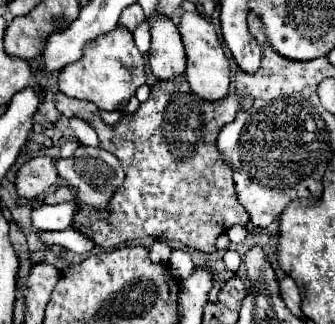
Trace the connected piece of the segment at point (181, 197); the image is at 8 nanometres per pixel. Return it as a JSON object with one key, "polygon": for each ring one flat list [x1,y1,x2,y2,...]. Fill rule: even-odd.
{"polygon":[[178,76,168,82,156,82,156,86,150,92,150,98,138,106,138,110,130,116,122,116,116,126,106,126,98,114,98,108,88,102,88,100,76,100,68,98,62,92,56,92,56,108,62,116,66,118,84,118,98,134,100,138,100,148,106,152,112,152,126,174,124,182,116,190,116,194,110,200,108,218,98,218,96,212,90,206,78,206,76,218,74,218,74,228,88,236,96,246,100,248,118,248,118,244,138,240,144,236,154,236,160,240,178,240,190,248,202,250,202,252,214,252,216,238,226,232,234,224,246,226,250,222,248,212,240,206,236,192,234,192,234,182,232,182,232,168,222,162,220,152,216,148,216,136,222,130,224,124,232,122,238,108,250,108,252,98,244,96,226,96,224,100,216,102,206,102,198,98,184,76]]}

